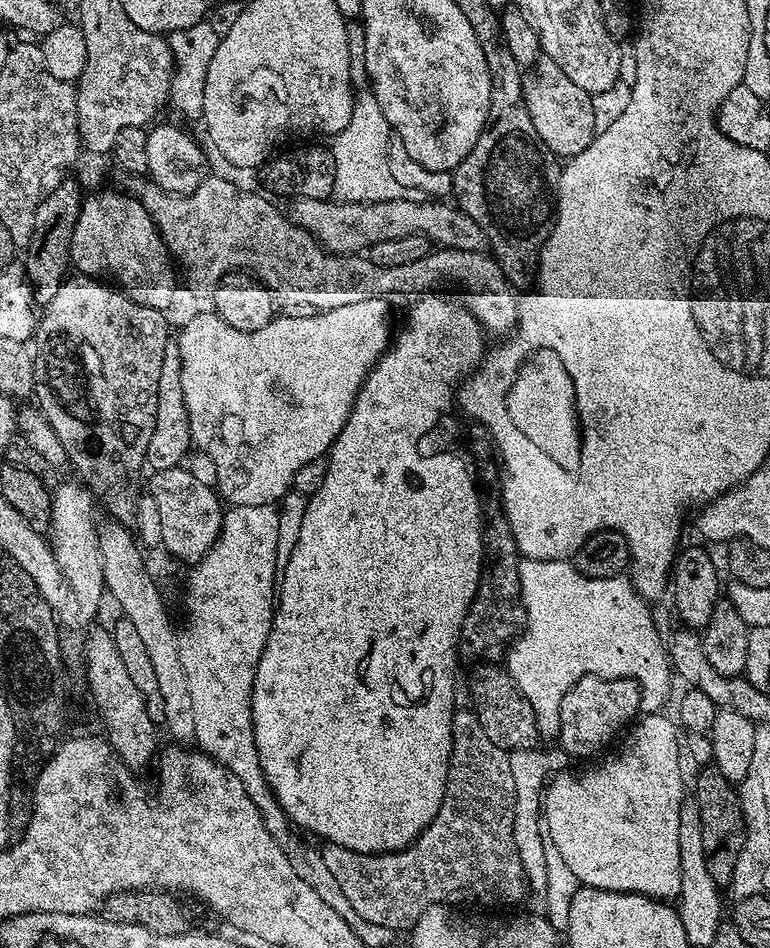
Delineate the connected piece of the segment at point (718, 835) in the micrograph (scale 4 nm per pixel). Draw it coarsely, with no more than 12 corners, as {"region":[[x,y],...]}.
{"region":[[714,766],[696,776],[706,866],[732,883],[744,845],[737,785]]}

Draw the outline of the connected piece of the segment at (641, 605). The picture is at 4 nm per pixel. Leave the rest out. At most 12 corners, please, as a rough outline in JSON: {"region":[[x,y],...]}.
{"region":[[575,572],[528,600],[506,671],[541,737],[583,676],[633,680],[659,713],[674,673],[631,579]]}

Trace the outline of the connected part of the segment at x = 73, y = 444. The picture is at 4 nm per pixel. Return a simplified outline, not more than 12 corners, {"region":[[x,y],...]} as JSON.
{"region":[[83,274],[34,400],[106,491],[153,447],[168,316]]}

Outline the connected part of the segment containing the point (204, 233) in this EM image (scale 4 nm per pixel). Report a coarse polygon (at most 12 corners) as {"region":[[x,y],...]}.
{"region":[[127,177],[179,275],[247,270],[308,310],[461,288],[485,329],[518,296],[484,252],[333,254],[267,195]]}

